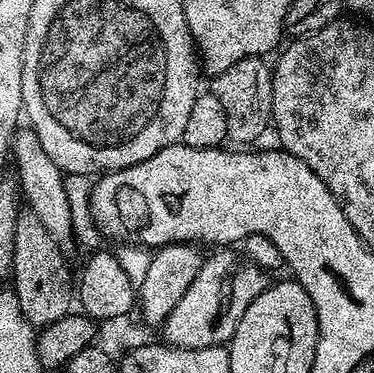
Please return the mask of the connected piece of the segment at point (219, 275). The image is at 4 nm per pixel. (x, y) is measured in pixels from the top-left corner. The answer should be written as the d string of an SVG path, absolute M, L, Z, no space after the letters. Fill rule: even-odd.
M217 250L214 256L206 255L201 262L199 274L195 274L195 282L187 286L187 294L179 298L175 310L167 314L163 325L164 343L171 348L215 348L228 345L229 340L235 334L235 326L239 326L239 318L243 318L243 310L263 294L263 290L271 283L270 273L264 272L255 262L237 256L233 250Z

